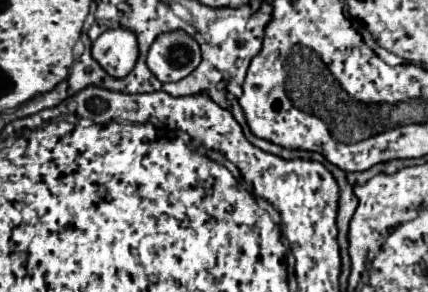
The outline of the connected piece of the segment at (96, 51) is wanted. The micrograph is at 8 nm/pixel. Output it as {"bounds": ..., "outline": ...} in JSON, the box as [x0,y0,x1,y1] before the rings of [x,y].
{"bounds":[92,28,138,78],"outline":[[[112,28],[92,44],[92,56],[114,78],[124,78],[138,60],[138,38],[130,28]]]}

